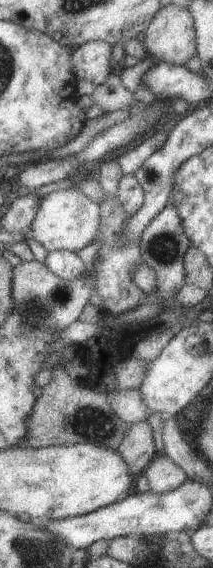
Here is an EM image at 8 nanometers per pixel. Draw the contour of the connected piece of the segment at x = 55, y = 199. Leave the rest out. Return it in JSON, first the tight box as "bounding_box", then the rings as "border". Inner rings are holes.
{"bounding_box":[30,190,101,252],"border":[[[59,190],[51,192],[41,200],[39,210],[31,224],[30,237],[41,243],[48,252],[67,250],[77,252],[93,243],[99,232],[101,210],[90,194],[83,190]]]}

